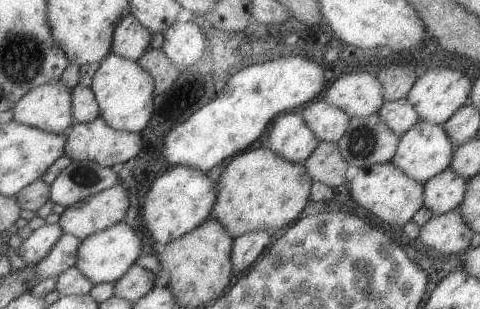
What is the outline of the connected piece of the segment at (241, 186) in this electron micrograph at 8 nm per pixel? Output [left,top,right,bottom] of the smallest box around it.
[209,145,312,239]

